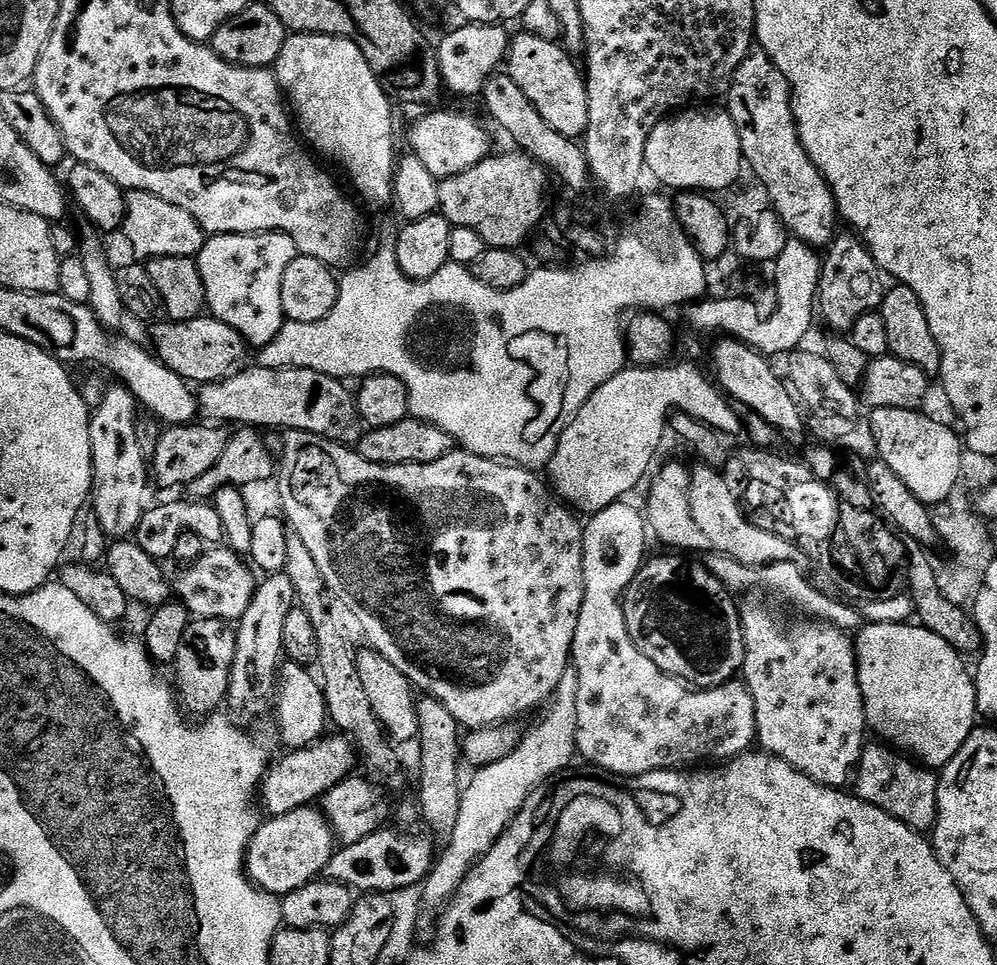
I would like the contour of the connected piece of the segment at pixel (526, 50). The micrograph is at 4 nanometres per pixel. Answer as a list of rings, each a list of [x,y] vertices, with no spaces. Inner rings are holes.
[[[520,34],[511,41],[506,72],[551,128],[563,136],[580,138],[588,128],[588,85],[571,59],[575,60],[557,41]]]

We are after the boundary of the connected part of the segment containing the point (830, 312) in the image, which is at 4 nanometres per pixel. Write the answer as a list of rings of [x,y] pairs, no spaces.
[[[855,234],[837,235],[830,247],[823,253],[820,266],[820,291],[818,293],[818,312],[833,328],[833,333],[848,334],[858,318],[879,309],[886,291],[885,273],[880,271],[878,262],[870,254],[863,240]]]

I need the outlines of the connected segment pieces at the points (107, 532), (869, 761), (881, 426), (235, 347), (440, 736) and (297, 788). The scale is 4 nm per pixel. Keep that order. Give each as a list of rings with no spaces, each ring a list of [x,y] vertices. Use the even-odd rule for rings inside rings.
[[[117,386],[101,395],[90,416],[90,508],[96,513],[104,535],[113,541],[131,537],[146,511],[144,499],[148,496],[148,480],[150,484],[150,456],[144,453],[142,428],[136,425],[136,411],[134,394],[128,388]]]
[[[869,743],[865,747],[860,764],[856,767],[855,795],[865,800],[867,804],[873,804],[886,814],[898,818],[898,822],[910,826],[912,831],[921,834],[931,833],[938,814],[939,775],[933,769],[925,768],[915,759],[901,754],[887,743],[875,743]]]
[[[876,408],[869,413],[868,421],[877,440],[879,457],[902,478],[911,492],[929,506],[945,503],[953,488],[961,483],[964,447],[959,433],[910,408]]]
[[[210,314],[186,322],[160,322],[153,328],[156,329],[152,332],[151,347],[155,355],[160,357],[167,368],[174,370],[174,374],[193,386],[222,382],[249,363],[250,346],[242,334],[238,334],[238,330],[233,330],[231,326],[226,326],[226,322],[218,322]]]
[[[432,696],[421,697],[417,701],[416,713],[419,716],[419,734],[417,743],[420,744],[420,766],[422,772],[420,774],[420,792],[418,798],[418,808],[423,820],[430,826],[429,831],[435,836],[451,837],[454,827],[458,822],[458,806],[461,805],[460,794],[462,791],[462,776],[460,780],[460,772],[458,770],[458,762],[462,760],[462,732],[457,720],[446,706],[442,706],[437,699]]]
[[[343,734],[325,735],[315,744],[308,748],[298,748],[295,750],[285,751],[284,757],[280,761],[273,763],[268,771],[264,774],[264,782],[260,786],[258,793],[259,803],[268,811],[269,817],[281,816],[282,814],[290,814],[290,810],[298,810],[299,808],[306,808],[315,805],[317,801],[323,798],[327,792],[334,790],[334,786],[338,786],[343,780],[347,780],[349,776],[353,775],[358,768],[358,753],[356,745],[352,743],[349,737]]]

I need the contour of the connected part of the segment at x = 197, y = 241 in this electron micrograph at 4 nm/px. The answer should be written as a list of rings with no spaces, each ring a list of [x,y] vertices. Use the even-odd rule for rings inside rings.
[[[149,192],[127,193],[128,213],[124,219],[123,235],[128,235],[132,248],[140,258],[153,256],[191,256],[195,258],[202,250],[206,233],[198,221],[182,206],[174,206]]]

